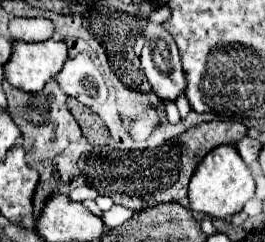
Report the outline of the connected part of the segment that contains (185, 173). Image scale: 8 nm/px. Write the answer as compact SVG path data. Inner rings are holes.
M224 121L202 123L156 149L84 155L78 161L78 169L100 195L108 195L116 205L128 207L132 211L142 211L160 203L176 203L184 199L190 177L198 167L198 163L202 161L202 157L214 147L236 145L244 135L246 127L242 123L224 123Z

